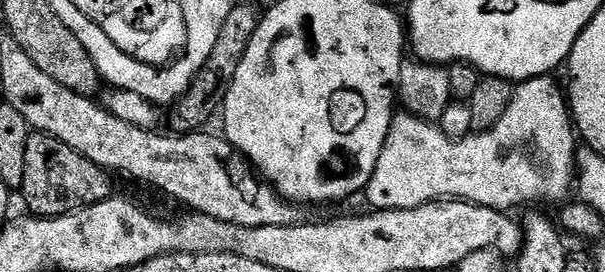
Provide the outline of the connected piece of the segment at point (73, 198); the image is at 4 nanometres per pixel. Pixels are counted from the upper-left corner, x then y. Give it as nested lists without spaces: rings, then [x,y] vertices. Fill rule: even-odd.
[[[32,132],[25,144],[25,180],[21,187],[23,198],[32,215],[40,218],[56,218],[74,210],[80,210],[93,204],[101,204],[112,197],[112,175],[81,156],[69,144],[61,144],[48,134]]]

